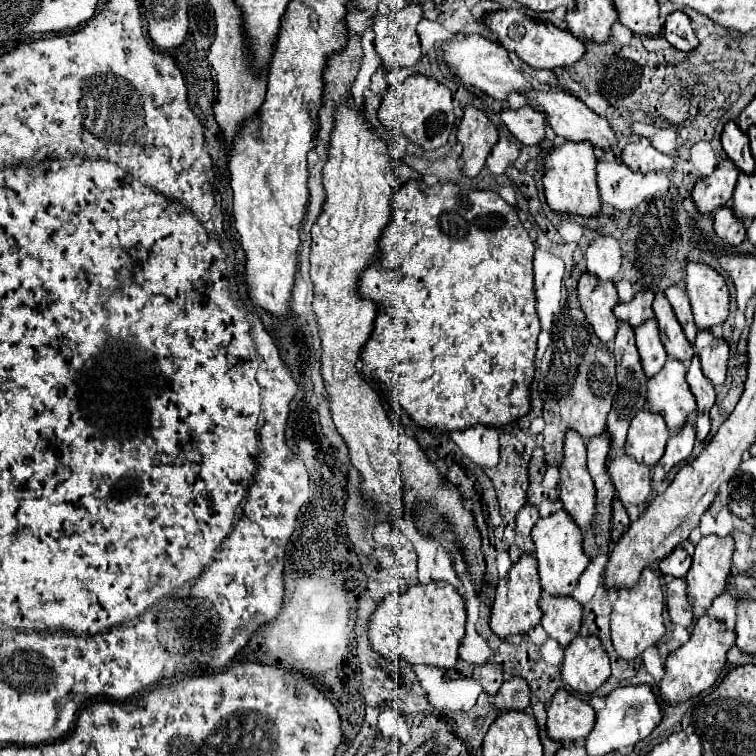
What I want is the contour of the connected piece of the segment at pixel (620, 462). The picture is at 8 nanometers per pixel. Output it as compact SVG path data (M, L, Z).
M628 455L616 457L608 465L608 475L616 487L616 495L624 507L644 505L652 491L650 467L632 461Z

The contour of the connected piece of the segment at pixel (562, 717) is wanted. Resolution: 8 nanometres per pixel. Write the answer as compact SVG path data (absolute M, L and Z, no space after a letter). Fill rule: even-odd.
M560 689L548 705L548 737L554 741L584 741L594 727L594 709L578 695Z

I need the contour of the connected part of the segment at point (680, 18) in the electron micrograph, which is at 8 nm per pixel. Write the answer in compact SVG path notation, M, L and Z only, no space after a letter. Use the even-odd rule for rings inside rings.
M674 11L666 17L664 37L680 51L692 51L698 47L698 37L690 25L690 17L682 11Z

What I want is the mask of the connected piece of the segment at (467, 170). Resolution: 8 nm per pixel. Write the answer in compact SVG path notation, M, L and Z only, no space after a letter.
M466 105L458 127L458 141L464 145L462 171L468 177L476 177L482 171L490 149L498 141L498 129L482 109Z

